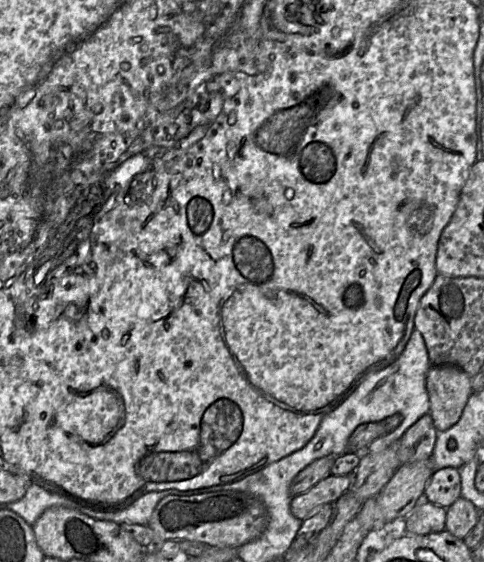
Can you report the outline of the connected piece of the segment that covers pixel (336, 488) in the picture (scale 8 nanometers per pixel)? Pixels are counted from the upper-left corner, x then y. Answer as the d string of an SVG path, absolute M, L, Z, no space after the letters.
M330 474L307 492L292 498L291 513L303 521L324 504L334 504L343 493L350 489L352 481L352 475L336 476Z

